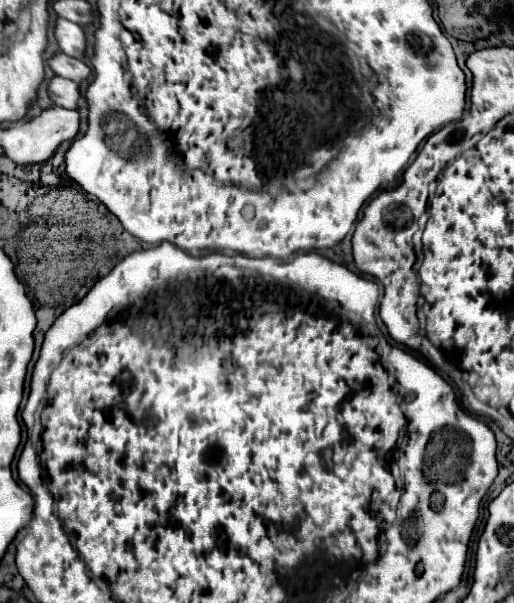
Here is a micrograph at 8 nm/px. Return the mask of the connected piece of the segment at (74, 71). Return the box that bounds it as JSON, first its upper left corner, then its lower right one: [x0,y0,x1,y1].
[48,53,90,81]

